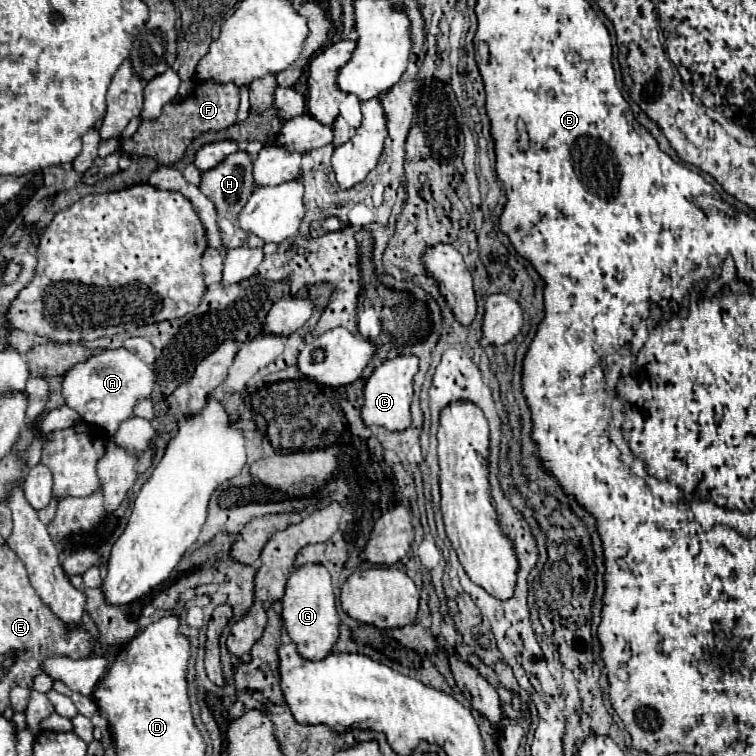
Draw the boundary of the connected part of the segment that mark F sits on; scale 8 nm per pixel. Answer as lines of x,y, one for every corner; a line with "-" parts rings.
204,83
202,87
194,89
194,95
188,95
182,103
166,103
162,115
154,121
142,121
138,131
124,141
124,151
132,155
148,155
154,157
158,163
172,165
180,161
186,147
198,135
206,131
222,131
236,123
236,111
240,105
240,89
232,83
218,85
218,83

